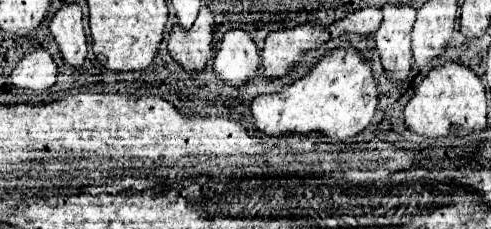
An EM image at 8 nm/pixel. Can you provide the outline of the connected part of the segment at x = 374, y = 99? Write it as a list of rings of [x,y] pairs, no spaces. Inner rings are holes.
[[[346,42],[340,48],[322,54],[316,64],[302,78],[294,80],[280,92],[260,94],[250,108],[256,128],[262,134],[286,132],[324,132],[332,142],[346,142],[350,136],[362,132],[378,106],[378,84],[372,70],[372,60],[366,60],[356,48]]]

